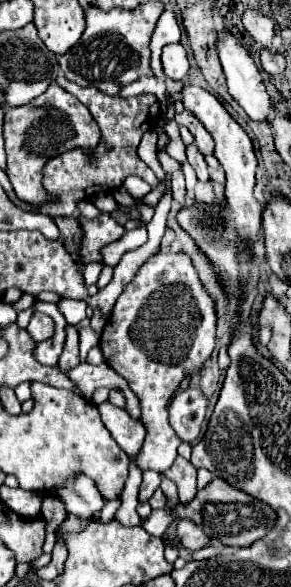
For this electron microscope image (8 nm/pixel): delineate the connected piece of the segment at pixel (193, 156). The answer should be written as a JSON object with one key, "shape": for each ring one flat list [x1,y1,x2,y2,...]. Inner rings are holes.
{"shape":[[189,144,189,146,187,146,187,162,189,162,189,164,193,166,193,170,197,172,199,182,207,182,207,180,209,180,205,158,203,158,203,154,199,154,199,148,197,148,195,144]]}

